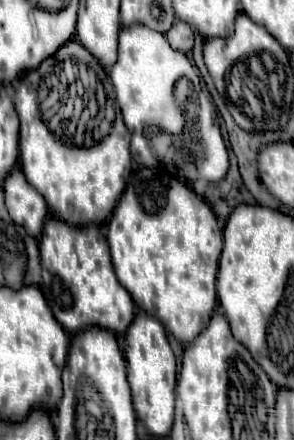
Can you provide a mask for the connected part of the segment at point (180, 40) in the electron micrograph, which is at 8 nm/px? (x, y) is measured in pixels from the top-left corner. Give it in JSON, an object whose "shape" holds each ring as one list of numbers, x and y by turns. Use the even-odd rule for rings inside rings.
{"shape":[[175,19,173,27,167,31,167,41,171,43,173,49,177,49,181,53,187,53,193,49,193,39,195,39,193,29,181,19]]}

